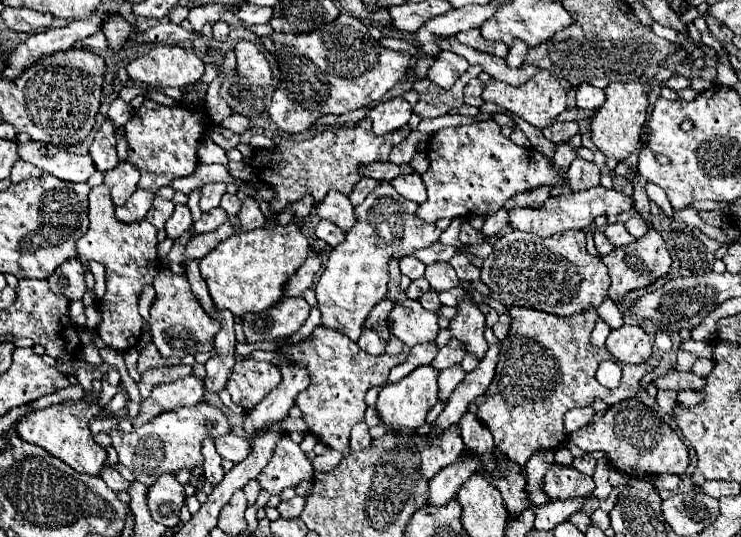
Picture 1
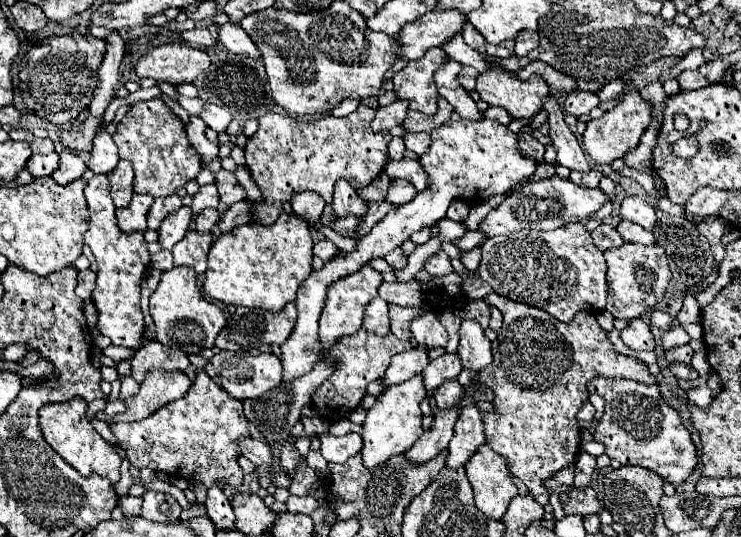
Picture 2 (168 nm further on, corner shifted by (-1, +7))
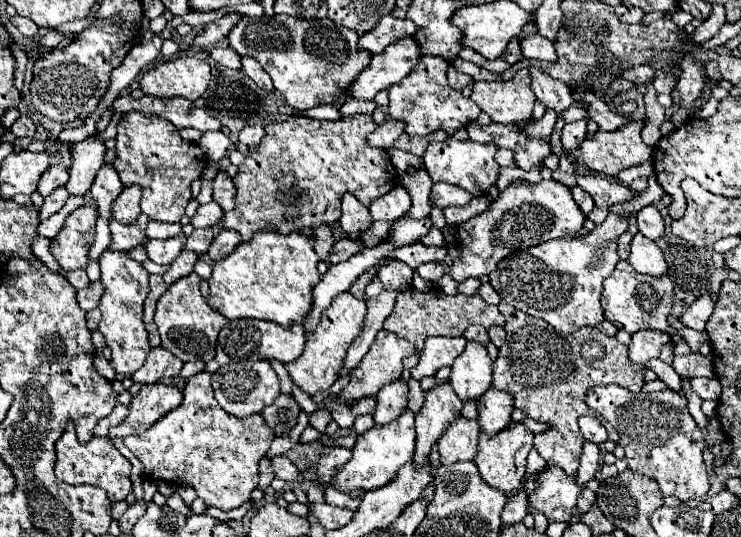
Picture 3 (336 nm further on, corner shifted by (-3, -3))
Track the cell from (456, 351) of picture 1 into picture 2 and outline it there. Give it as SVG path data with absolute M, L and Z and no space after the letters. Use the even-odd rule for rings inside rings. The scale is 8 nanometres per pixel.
M443 354L441 358L429 362L429 366L423 370L423 384L427 390L427 398L433 398L435 390L447 382L455 380L461 372L461 362L457 360L457 354Z

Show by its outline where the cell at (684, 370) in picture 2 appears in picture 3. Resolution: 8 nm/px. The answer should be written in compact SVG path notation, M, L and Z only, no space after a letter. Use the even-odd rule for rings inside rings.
M691 378L689 384L701 400L717 400L721 396L721 384L717 378Z

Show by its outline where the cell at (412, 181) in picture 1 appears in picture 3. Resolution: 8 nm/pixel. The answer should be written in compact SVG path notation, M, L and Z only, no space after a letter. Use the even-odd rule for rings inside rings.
M395 186L391 192L377 198L369 206L369 212L371 212L373 220L393 222L393 220L403 218L409 212L409 208L411 208L411 196L407 194L407 190L403 186Z

